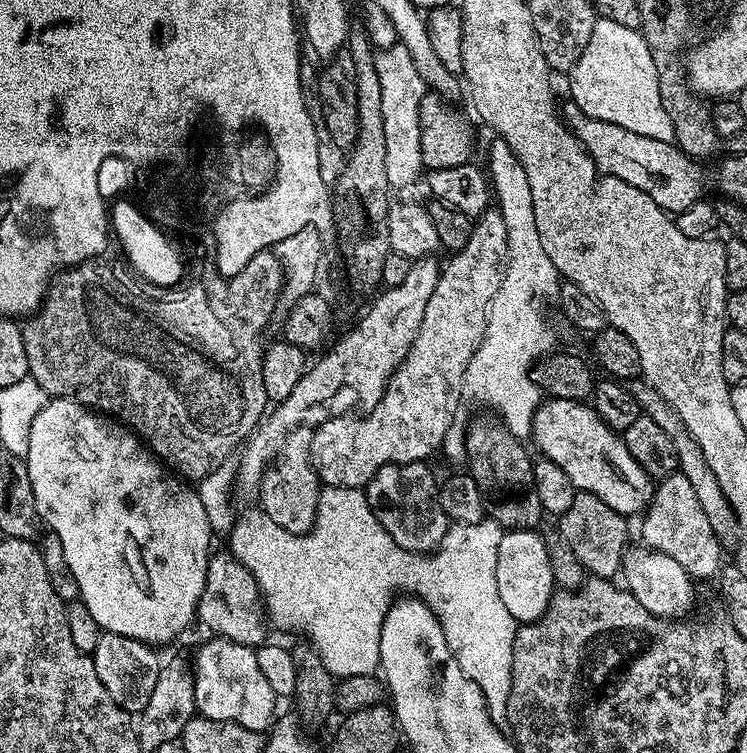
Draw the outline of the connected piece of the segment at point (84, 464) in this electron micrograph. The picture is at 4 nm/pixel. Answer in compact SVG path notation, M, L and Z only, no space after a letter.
M63 398L49 399L46 406L42 406L42 410L38 410L38 414L34 417L34 424L30 426L30 446L26 457L28 466L28 474L32 489L34 490L34 506L38 510L41 521L46 525L48 532L58 534L59 540L62 542L62 550L66 554L66 566L70 566L70 574L74 574L74 582L78 582L78 590L80 591L80 601L86 606L86 610L90 610L90 614L94 617L94 622L98 622L98 626L104 632L113 632L114 634L125 635L126 638L141 640L144 644L151 646L159 646L158 644L168 644L175 636L180 636L187 630L196 620L196 608L200 604L202 598L202 590L206 586L206 570L208 569L208 558L213 551L212 541L214 535L210 528L210 522L207 520L206 509L202 506L202 501L199 497L197 489L189 486L179 475L173 474L157 457L154 455L151 448L136 435L135 432L129 430L125 425L117 422L115 419L109 418L101 413L93 412L91 408L86 408L79 404L76 400L65 400Z

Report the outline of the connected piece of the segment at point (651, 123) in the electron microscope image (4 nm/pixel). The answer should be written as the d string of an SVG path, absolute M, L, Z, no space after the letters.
M596 19L590 42L586 50L582 50L582 58L578 58L567 80L572 91L571 103L594 110L599 120L626 126L626 130L634 130L634 134L646 134L646 138L658 138L667 144L675 141L674 126L670 114L666 114L662 106L658 90L658 70L654 70L654 58L646 46L643 32L618 22Z

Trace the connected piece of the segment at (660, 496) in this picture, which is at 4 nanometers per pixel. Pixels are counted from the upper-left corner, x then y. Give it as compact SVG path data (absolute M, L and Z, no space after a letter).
M679 472L663 477L653 491L652 500L642 516L643 545L676 560L693 579L715 577L722 566L722 544L710 520L702 511L702 504L694 486Z

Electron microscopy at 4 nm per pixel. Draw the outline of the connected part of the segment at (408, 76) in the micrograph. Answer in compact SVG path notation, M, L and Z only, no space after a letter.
M399 42L393 48L385 48L376 52L376 69L378 83L382 86L382 130L386 130L386 178L389 189L408 188L420 172L425 171L422 162L422 146L420 145L420 103L426 91L422 74L418 74L418 66L414 66L414 58L410 58L410 50Z

